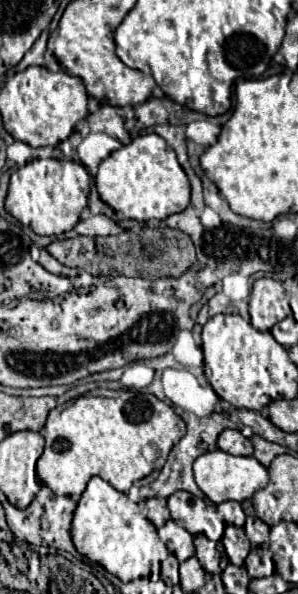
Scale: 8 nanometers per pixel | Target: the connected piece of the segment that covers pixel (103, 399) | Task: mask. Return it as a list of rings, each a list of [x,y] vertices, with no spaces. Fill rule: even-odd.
[[[95,388],[49,412],[43,428],[45,452],[39,458],[37,476],[55,494],[73,498],[83,494],[91,476],[101,476],[113,488],[129,492],[133,482],[163,468],[171,448],[183,436],[185,422],[153,394]]]

